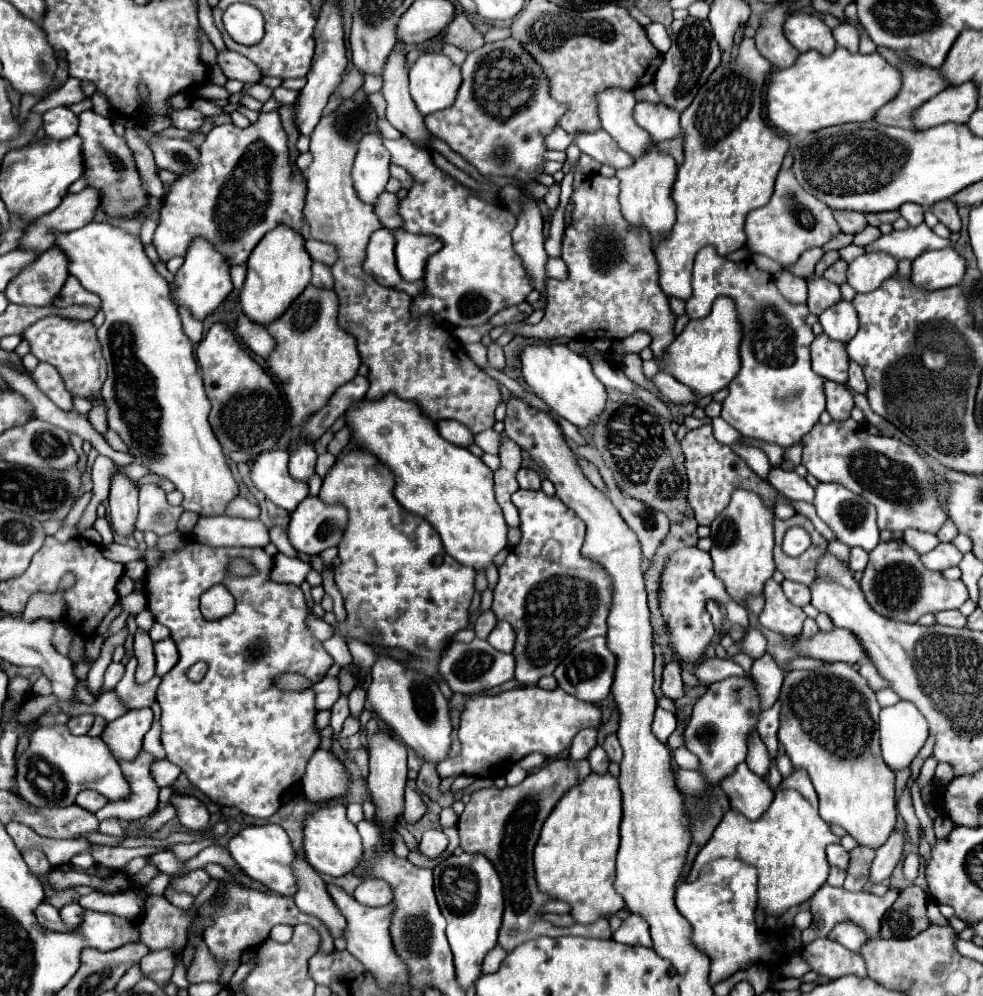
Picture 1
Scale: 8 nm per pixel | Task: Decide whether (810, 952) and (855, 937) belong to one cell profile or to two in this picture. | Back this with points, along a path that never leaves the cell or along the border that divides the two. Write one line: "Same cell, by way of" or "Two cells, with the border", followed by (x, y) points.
Two cells, with the border (827, 937), (829, 940), (838, 942), (847, 950), (860, 953)

